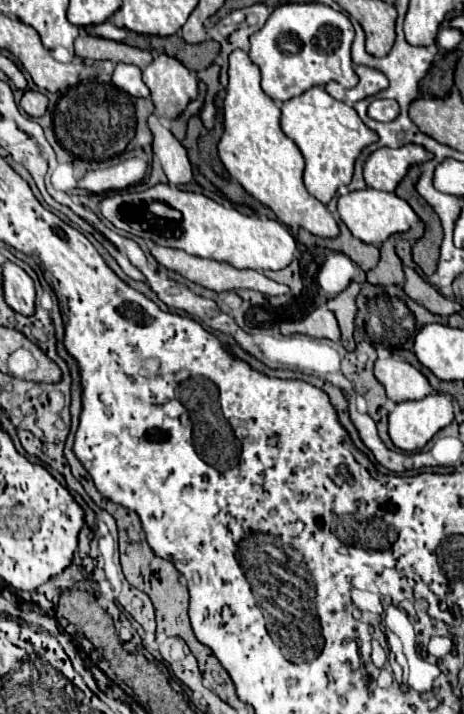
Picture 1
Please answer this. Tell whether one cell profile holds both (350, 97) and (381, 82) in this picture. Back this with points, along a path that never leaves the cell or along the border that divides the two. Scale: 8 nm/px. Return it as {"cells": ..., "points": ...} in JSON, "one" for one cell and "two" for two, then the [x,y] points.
{"cells":"one","points":[[366,78]]}

